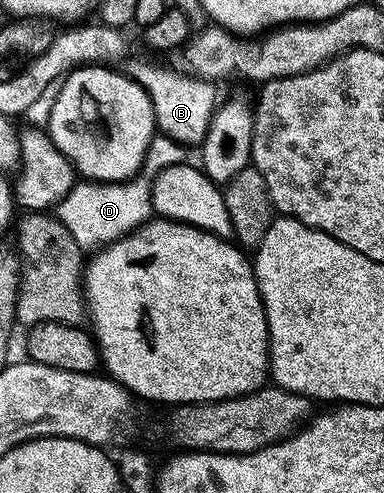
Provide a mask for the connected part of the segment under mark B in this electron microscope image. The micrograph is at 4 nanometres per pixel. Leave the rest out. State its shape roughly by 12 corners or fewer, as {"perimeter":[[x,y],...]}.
{"perimeter":[[133,63],[153,106],[155,127],[201,144],[218,106],[212,82]]}

